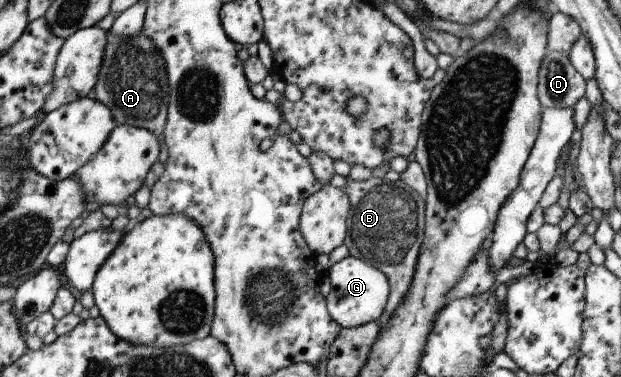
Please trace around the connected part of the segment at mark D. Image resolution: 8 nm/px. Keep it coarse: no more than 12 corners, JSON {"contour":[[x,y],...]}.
{"contour":[[546,50],[536,91],[543,109],[572,107],[585,80],[566,53]]}

